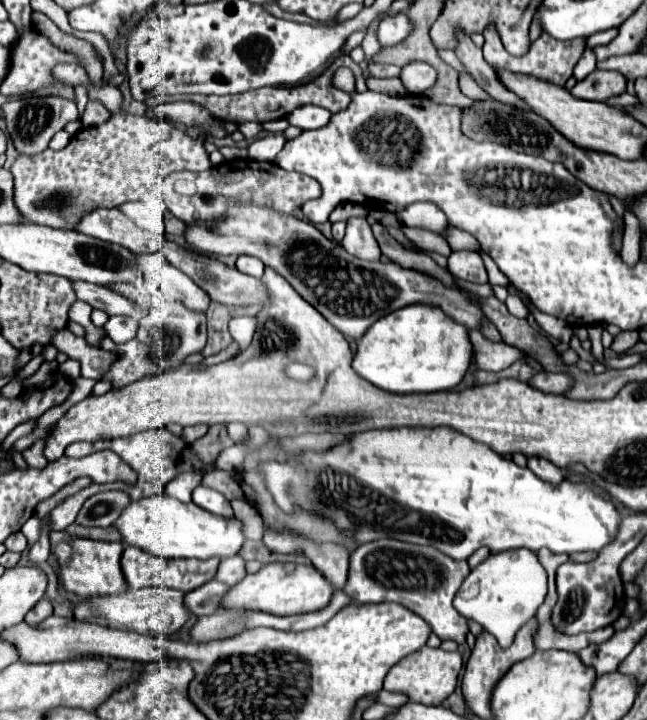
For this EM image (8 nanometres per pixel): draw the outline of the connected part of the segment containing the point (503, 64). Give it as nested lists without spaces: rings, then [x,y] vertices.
[[[494,26],[486,28],[484,38],[486,38],[486,42],[484,42],[482,50],[484,50],[484,58],[486,58],[486,62],[490,62],[490,66],[494,66],[496,70],[510,70],[510,72],[516,72],[516,74],[528,74],[528,76],[534,76],[538,80],[544,80],[544,82],[550,82],[550,84],[556,84],[556,86],[566,84],[566,80],[572,76],[572,68],[576,66],[576,62],[580,60],[582,52],[584,52],[584,40],[582,38],[560,42],[560,40],[554,40],[554,38],[542,34],[532,44],[528,54],[516,58],[516,56],[506,54],[506,50],[500,50],[500,36],[498,36]]]

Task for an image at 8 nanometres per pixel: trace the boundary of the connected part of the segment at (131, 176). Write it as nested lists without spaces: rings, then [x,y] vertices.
[[[88,86],[88,96],[98,98],[106,108],[112,112],[110,118],[100,126],[82,128],[64,150],[44,150],[36,156],[18,156],[12,164],[12,176],[14,176],[14,200],[18,210],[30,218],[30,222],[44,224],[50,228],[66,228],[70,230],[74,222],[78,222],[80,216],[96,210],[96,208],[114,208],[128,200],[140,200],[144,194],[144,186],[150,186],[150,182],[162,180],[170,172],[176,170],[208,170],[212,168],[208,154],[204,150],[204,142],[200,138],[190,138],[182,128],[174,126],[168,120],[148,118],[148,116],[136,116],[124,110],[124,96],[114,86]]]

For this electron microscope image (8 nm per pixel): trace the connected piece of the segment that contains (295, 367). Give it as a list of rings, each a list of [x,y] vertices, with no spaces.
[[[290,362],[286,366],[286,376],[292,380],[298,380],[298,382],[308,382],[314,378],[314,368],[300,364],[300,362]]]

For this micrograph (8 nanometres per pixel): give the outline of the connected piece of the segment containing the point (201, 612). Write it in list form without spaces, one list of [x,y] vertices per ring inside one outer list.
[[[206,582],[204,586],[188,592],[184,596],[184,602],[186,602],[186,610],[194,616],[208,616],[208,614],[214,614],[218,608],[220,608],[220,600],[222,600],[222,594],[228,592],[228,586],[220,584],[220,582]]]

